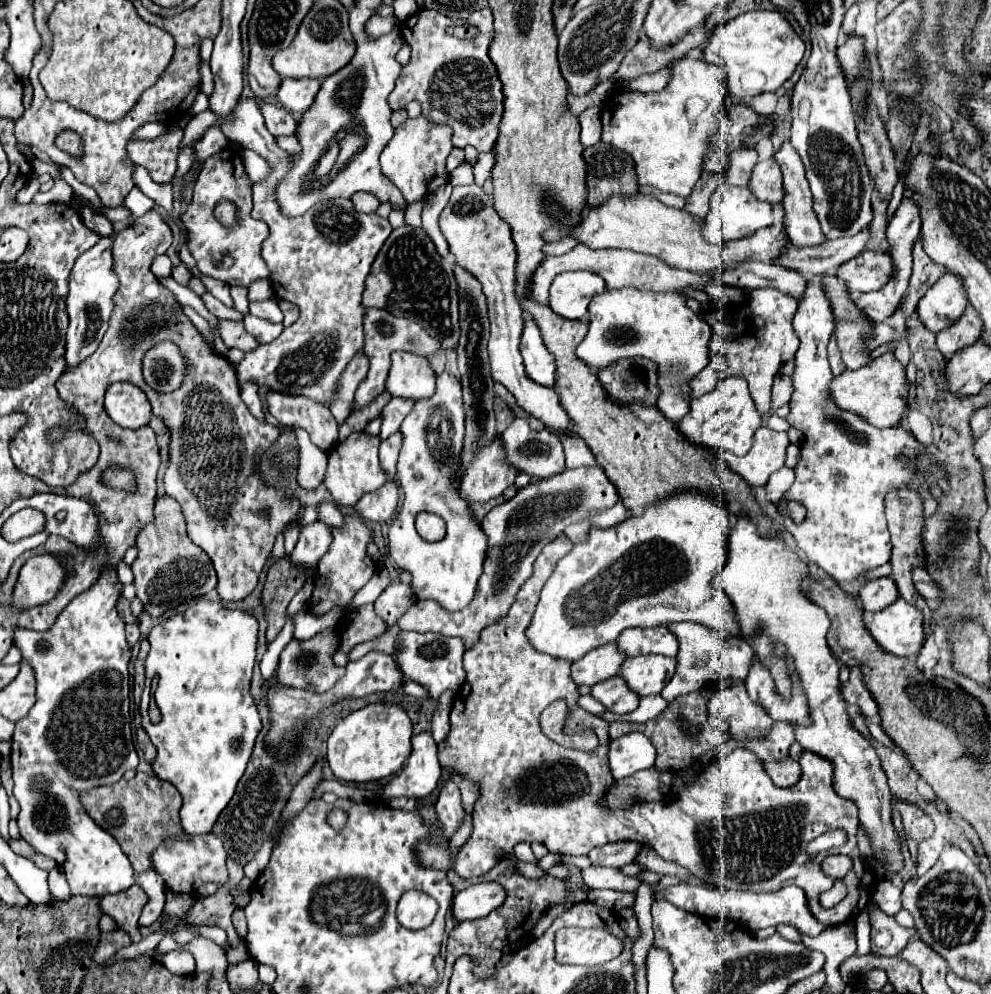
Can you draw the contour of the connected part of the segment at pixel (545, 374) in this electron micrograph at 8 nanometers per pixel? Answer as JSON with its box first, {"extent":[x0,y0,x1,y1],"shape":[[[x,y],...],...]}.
{"extent":[521,318,555,388],"shape":[[[527,318],[521,336],[521,356],[525,360],[525,374],[529,380],[547,388],[555,386],[555,360],[543,344],[537,324]]]}

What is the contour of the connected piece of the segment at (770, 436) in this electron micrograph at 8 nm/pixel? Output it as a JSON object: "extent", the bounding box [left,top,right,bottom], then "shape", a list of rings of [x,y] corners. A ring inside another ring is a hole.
{"extent":[719,428,789,486],"shape":[[[759,428],[747,456],[739,458],[731,452],[721,452],[719,460],[737,472],[749,486],[765,486],[769,476],[785,464],[785,448],[789,446],[787,432]]]}

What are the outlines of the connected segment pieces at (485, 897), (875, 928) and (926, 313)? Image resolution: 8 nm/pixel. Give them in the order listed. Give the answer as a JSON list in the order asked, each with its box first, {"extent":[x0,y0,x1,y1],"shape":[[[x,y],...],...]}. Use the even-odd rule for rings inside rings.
[{"extent":[451,882,503,922],"shape":[[[479,882],[455,894],[451,914],[457,922],[483,918],[495,908],[499,908],[501,900],[503,900],[503,888],[499,888],[497,884]]]},{"extent":[869,902,915,956],"shape":[[[877,902],[869,904],[871,918],[871,952],[879,956],[897,956],[909,938],[915,934],[915,928],[907,930],[895,922],[893,916],[885,914]]]},{"extent":[915,272,967,334],"shape":[[[947,272],[925,292],[915,312],[923,326],[937,334],[953,326],[961,318],[965,308],[967,300],[963,300],[963,288],[959,288],[959,280],[955,280],[955,276]]]}]

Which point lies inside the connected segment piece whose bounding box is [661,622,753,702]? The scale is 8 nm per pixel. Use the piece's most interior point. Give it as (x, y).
(705, 657)

